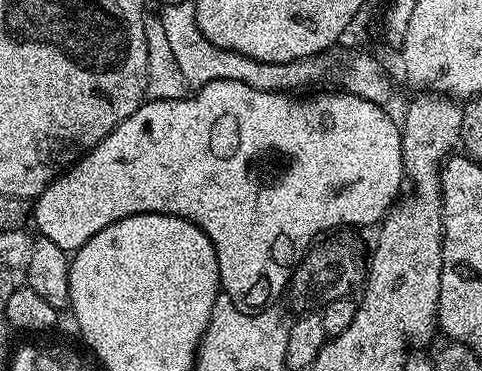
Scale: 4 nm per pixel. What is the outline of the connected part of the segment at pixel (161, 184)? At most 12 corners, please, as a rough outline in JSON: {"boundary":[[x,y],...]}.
{"boundary":[[345,92],[145,101],[34,202],[69,252],[135,214],[271,307],[323,230],[405,189]]}

